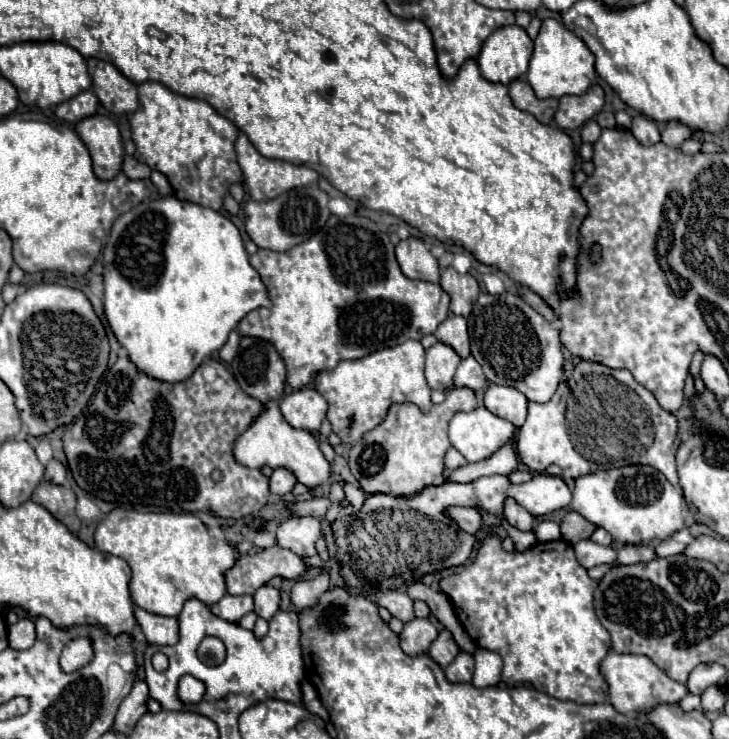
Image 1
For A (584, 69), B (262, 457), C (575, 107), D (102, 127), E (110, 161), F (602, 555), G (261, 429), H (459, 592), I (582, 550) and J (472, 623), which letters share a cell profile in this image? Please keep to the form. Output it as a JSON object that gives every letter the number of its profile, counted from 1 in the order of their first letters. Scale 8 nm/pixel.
{"A":1,"B":2,"C":3,"D":4,"E":4,"F":5,"G":2,"H":6,"I":5,"J":6}

